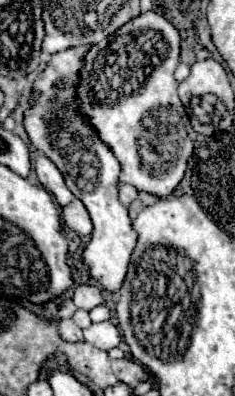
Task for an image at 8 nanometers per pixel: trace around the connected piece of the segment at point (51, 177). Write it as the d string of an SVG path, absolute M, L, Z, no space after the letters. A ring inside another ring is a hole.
M38 155L38 157L36 157L36 161L34 161L34 171L36 171L38 181L46 187L46 191L50 191L50 193L56 197L58 205L64 207L64 205L68 205L68 203L74 199L74 195L70 193L70 189L68 189L66 183L64 183L62 173L58 171L58 167L56 167L46 155Z

